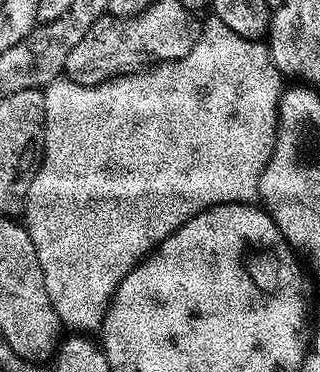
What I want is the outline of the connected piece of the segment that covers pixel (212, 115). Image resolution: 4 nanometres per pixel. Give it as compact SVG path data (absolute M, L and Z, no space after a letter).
M207 17L206 25L204 21L201 26L198 42L179 61L159 61L157 65L136 73L124 73L120 77L113 77L111 81L102 81L99 85L81 85L63 75L57 77L44 90L46 128L41 141L42 160L39 161L36 175L28 187L24 224L28 235L32 235L32 247L36 247L36 259L40 259L40 271L44 271L44 287L48 291L48 299L52 299L52 307L58 320L67 330L101 330L102 320L106 318L110 301L120 283L160 243L164 243L168 235L184 227L188 219L217 205L248 205L258 201L260 175L264 167L268 167L268 159L272 159L276 143L278 98L282 96L284 75L278 70L276 63L272 63L270 47L265 40L244 39L244 35L236 35L236 31L227 27L219 17Z

